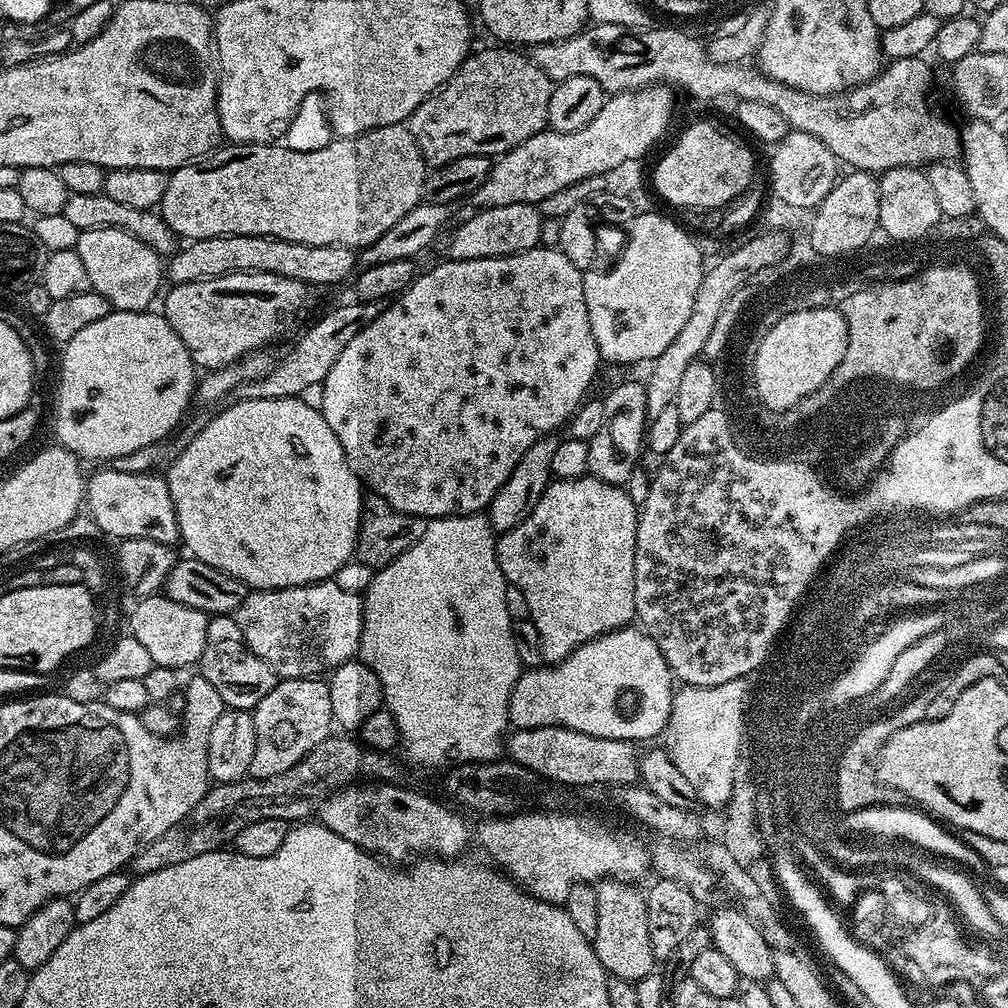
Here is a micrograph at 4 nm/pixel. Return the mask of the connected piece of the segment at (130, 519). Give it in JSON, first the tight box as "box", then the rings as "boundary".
{"box":[86,466,180,545],"boundary":[[[110,466],[101,467],[104,468],[101,472],[96,472],[93,476],[89,475],[86,480],[86,512],[92,515],[92,520],[105,532],[108,536],[116,536],[117,541],[129,540],[130,537],[134,538],[150,538],[154,542],[162,542],[163,544],[175,545],[180,540],[180,531],[178,530],[178,514],[174,510],[174,498],[170,498],[170,486],[167,479],[163,475],[156,476],[152,472],[143,472],[142,474],[122,474],[118,470],[114,470]]]}

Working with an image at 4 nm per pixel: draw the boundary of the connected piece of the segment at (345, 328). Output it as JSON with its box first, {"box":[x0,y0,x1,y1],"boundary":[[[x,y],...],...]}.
{"box":[234,299,382,400],"boundary":[[[353,299],[352,304],[340,304],[337,308],[329,310],[325,316],[320,316],[296,341],[292,344],[292,349],[285,354],[281,360],[277,359],[269,368],[266,374],[262,374],[253,380],[245,380],[244,383],[234,389],[236,400],[273,400],[274,398],[299,397],[302,390],[307,390],[309,386],[323,384],[326,374],[338,362],[338,357],[342,350],[358,333],[366,330],[374,318],[378,318],[382,307],[378,300],[358,300]]]}

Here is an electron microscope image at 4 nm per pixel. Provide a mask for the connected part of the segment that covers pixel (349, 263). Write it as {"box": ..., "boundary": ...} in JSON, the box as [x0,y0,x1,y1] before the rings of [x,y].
{"box":[166,236,356,286],"boundary":[[[215,236],[193,240],[185,243],[166,260],[166,276],[172,284],[185,284],[235,272],[265,272],[315,286],[340,284],[356,271],[356,252],[346,246],[306,246],[302,242],[286,242],[273,236]]]}

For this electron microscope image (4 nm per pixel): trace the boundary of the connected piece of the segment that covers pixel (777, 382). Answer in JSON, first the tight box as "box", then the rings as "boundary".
{"box":[755,307,848,410],"boundary":[[[835,307],[798,310],[774,325],[776,332],[769,334],[769,340],[760,347],[760,360],[756,360],[755,368],[760,392],[783,410],[804,398],[808,391],[817,392],[838,362],[842,362],[848,345],[848,323],[839,307]]]}

